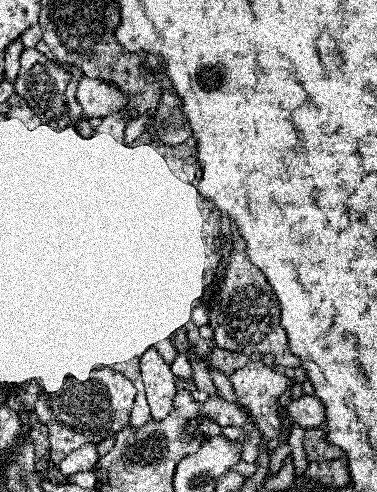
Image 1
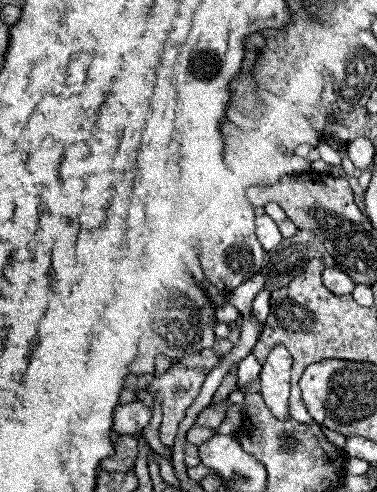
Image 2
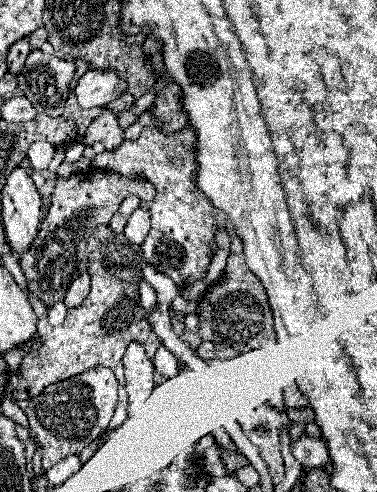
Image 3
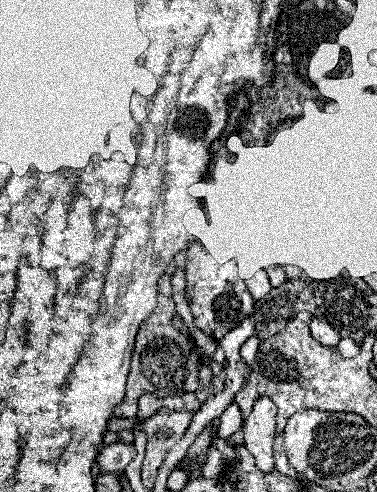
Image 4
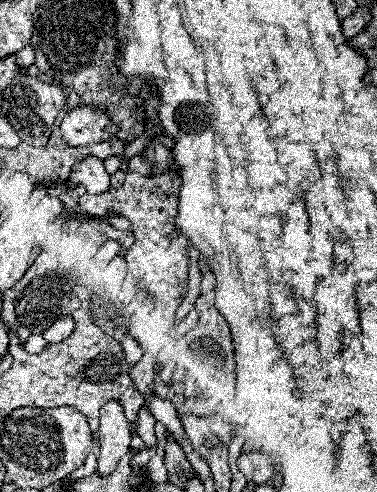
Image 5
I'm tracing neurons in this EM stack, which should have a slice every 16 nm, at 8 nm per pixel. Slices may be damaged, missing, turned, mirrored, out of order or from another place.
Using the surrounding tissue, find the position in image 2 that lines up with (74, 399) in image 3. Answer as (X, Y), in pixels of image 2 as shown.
(350, 383)

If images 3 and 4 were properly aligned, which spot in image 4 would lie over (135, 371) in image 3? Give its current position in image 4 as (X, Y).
(262, 424)

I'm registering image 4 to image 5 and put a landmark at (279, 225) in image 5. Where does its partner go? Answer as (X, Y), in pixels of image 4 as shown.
(96, 222)

